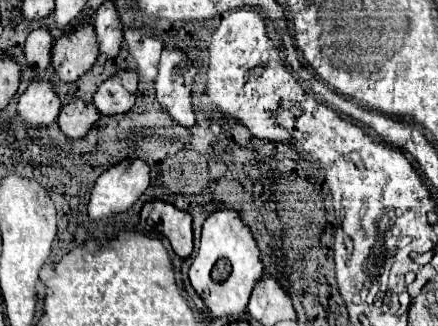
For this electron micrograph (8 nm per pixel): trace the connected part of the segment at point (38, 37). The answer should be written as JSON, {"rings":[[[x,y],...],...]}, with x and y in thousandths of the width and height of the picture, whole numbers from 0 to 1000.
{"rings":[[[107,80],[80,86],[57,129],[57,178],[84,221],[103,221],[116,190],[116,147],[121,147],[121,117],[112,86]]]}

